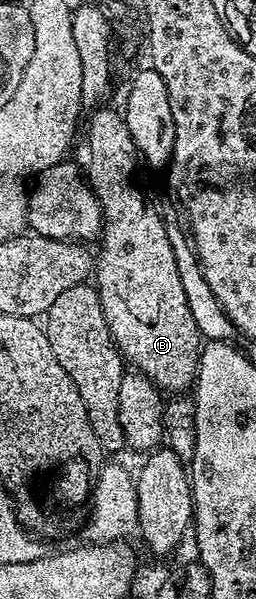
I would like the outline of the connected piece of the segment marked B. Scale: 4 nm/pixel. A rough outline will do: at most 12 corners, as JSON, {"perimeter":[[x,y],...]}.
{"perimeter":[[119,112],[88,121],[94,284],[120,356],[193,388],[202,338]]}

